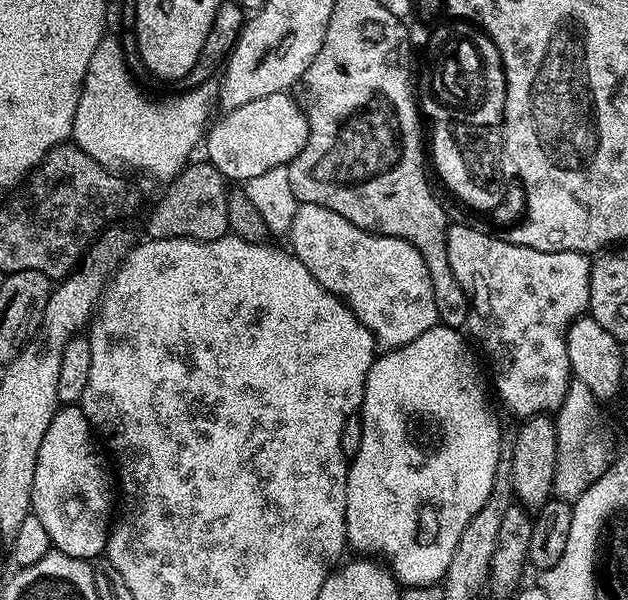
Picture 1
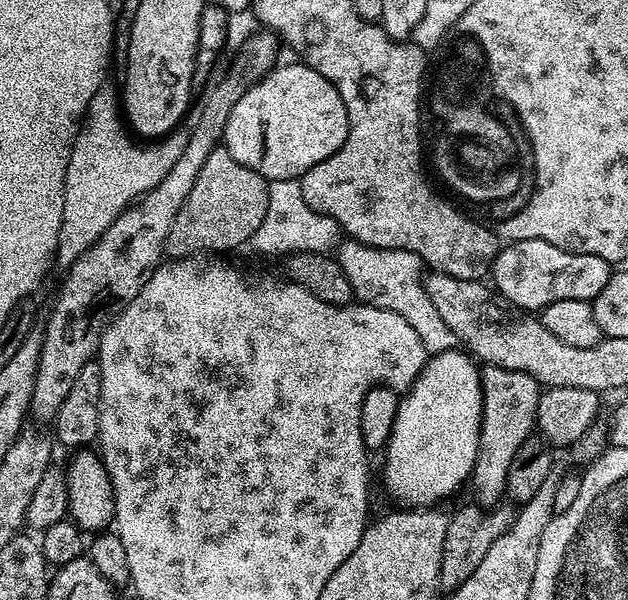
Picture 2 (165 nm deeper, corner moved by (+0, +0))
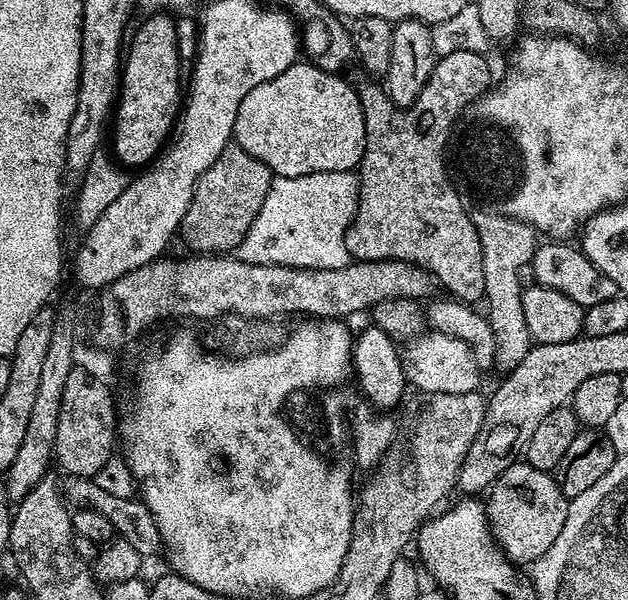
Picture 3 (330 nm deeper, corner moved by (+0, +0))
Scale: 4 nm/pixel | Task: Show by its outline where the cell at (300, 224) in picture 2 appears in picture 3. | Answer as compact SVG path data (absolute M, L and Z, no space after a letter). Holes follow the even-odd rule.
M355 171L315 172L298 178L273 176L266 202L254 218L254 226L246 230L246 238L234 249L235 255L251 264L277 264L287 268L343 268L350 257L344 238L346 230L356 216L356 203L360 200L360 178Z

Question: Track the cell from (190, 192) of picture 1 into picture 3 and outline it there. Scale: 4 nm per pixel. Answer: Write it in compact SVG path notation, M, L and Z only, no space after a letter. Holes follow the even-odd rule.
M235 142L226 146L222 154L214 161L214 166L198 178L198 186L194 186L194 198L190 198L190 210L186 210L186 218L182 218L179 235L189 244L196 254L228 254L246 238L246 230L254 226L254 218L258 218L258 210L262 210L262 202L266 202L266 194L270 190L272 172L258 158L246 154Z

